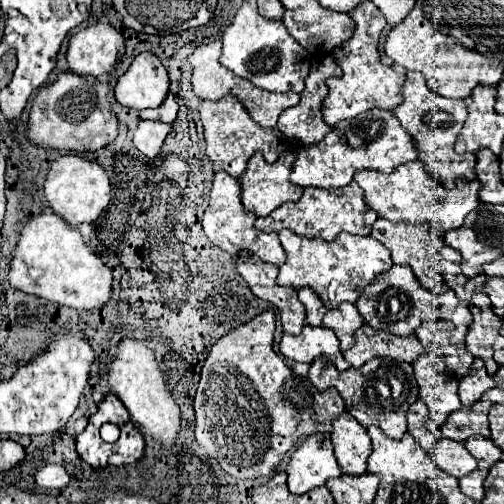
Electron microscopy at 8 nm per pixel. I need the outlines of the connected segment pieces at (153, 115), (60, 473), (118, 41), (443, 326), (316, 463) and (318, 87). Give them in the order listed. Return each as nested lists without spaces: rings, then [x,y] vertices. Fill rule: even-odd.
[[[169,92],[165,102],[157,108],[147,108],[143,112],[139,112],[139,116],[143,120],[159,120],[159,122],[167,122],[167,124],[173,124],[175,118],[177,118],[177,102],[175,102],[175,96]]]
[[[47,464],[45,468],[41,468],[35,474],[37,486],[45,488],[45,490],[61,490],[67,486],[69,482],[69,474],[65,472],[65,468],[61,464]]]
[[[93,24],[71,36],[67,48],[69,70],[79,76],[99,78],[109,74],[125,52],[123,36],[109,24]]]
[[[435,320],[419,326],[415,336],[421,344],[439,348],[447,360],[447,366],[457,374],[465,374],[473,362],[473,356],[465,348],[465,326],[455,326],[447,320]]]
[[[311,434],[303,440],[303,444],[291,454],[291,460],[287,464],[287,486],[291,494],[305,494],[313,488],[325,486],[329,478],[339,478],[343,472],[339,470],[337,458],[333,454],[333,444],[329,434]]]
[[[327,54],[325,58],[321,58],[321,62],[317,62],[311,68],[309,76],[305,78],[305,90],[301,92],[299,104],[293,106],[293,108],[289,108],[287,112],[281,112],[281,116],[279,116],[279,124],[277,126],[279,126],[279,130],[287,138],[297,140],[301,144],[315,144],[315,142],[321,142],[325,138],[325,134],[331,130],[331,126],[327,126],[323,122],[323,118],[321,118],[321,104],[323,104],[323,100],[327,96],[327,84],[325,82],[327,82],[327,78],[339,78],[341,74],[343,74],[343,70],[339,68],[337,58],[333,58],[331,54]]]

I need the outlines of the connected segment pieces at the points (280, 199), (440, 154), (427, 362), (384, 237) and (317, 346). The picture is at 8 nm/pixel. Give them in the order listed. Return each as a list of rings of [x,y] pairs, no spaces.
[[[285,150],[275,164],[267,164],[261,154],[255,154],[255,156],[249,160],[245,174],[239,178],[241,202],[243,202],[243,208],[245,208],[247,212],[253,212],[255,216],[267,216],[267,214],[271,214],[275,208],[279,208],[281,204],[301,198],[303,190],[299,190],[299,186],[291,186],[291,182],[289,182],[291,162],[293,162],[293,160],[295,160],[295,150]]]
[[[407,72],[407,80],[403,84],[403,104],[395,108],[395,116],[399,118],[401,126],[413,136],[415,148],[419,150],[419,160],[425,164],[429,174],[435,178],[435,182],[443,182],[443,186],[451,188],[457,178],[473,180],[475,176],[475,156],[473,154],[457,154],[455,142],[463,128],[463,122],[467,118],[467,102],[449,100],[439,94],[435,94],[429,86],[423,74],[419,72]]]
[[[429,352],[421,356],[413,364],[413,368],[419,386],[419,398],[429,408],[427,428],[433,434],[439,434],[447,416],[461,408],[461,400],[457,396],[459,380],[457,376],[449,374],[443,356],[437,352]]]
[[[377,218],[371,230],[371,236],[377,238],[381,244],[385,244],[391,250],[393,264],[409,264],[411,270],[417,272],[415,274],[417,280],[435,294],[443,292],[443,276],[439,274],[439,260],[443,258],[449,258],[455,262],[461,260],[457,250],[451,250],[443,240],[431,238],[427,222],[425,224],[405,224],[405,222],[389,222],[385,218]]]
[[[305,326],[299,336],[283,334],[279,350],[285,358],[295,360],[295,362],[311,364],[313,360],[323,358],[331,362],[333,366],[337,366],[339,372],[351,368],[351,364],[343,358],[339,350],[339,340],[335,338],[335,334],[331,334],[331,330]]]

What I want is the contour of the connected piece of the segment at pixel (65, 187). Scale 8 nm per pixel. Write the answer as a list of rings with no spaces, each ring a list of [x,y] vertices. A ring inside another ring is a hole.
[[[67,154],[57,158],[49,166],[49,172],[43,184],[43,194],[49,208],[55,214],[59,214],[69,226],[79,226],[83,222],[91,224],[101,216],[101,212],[107,208],[111,200],[111,184],[109,184],[107,172],[99,164],[75,154]]]

